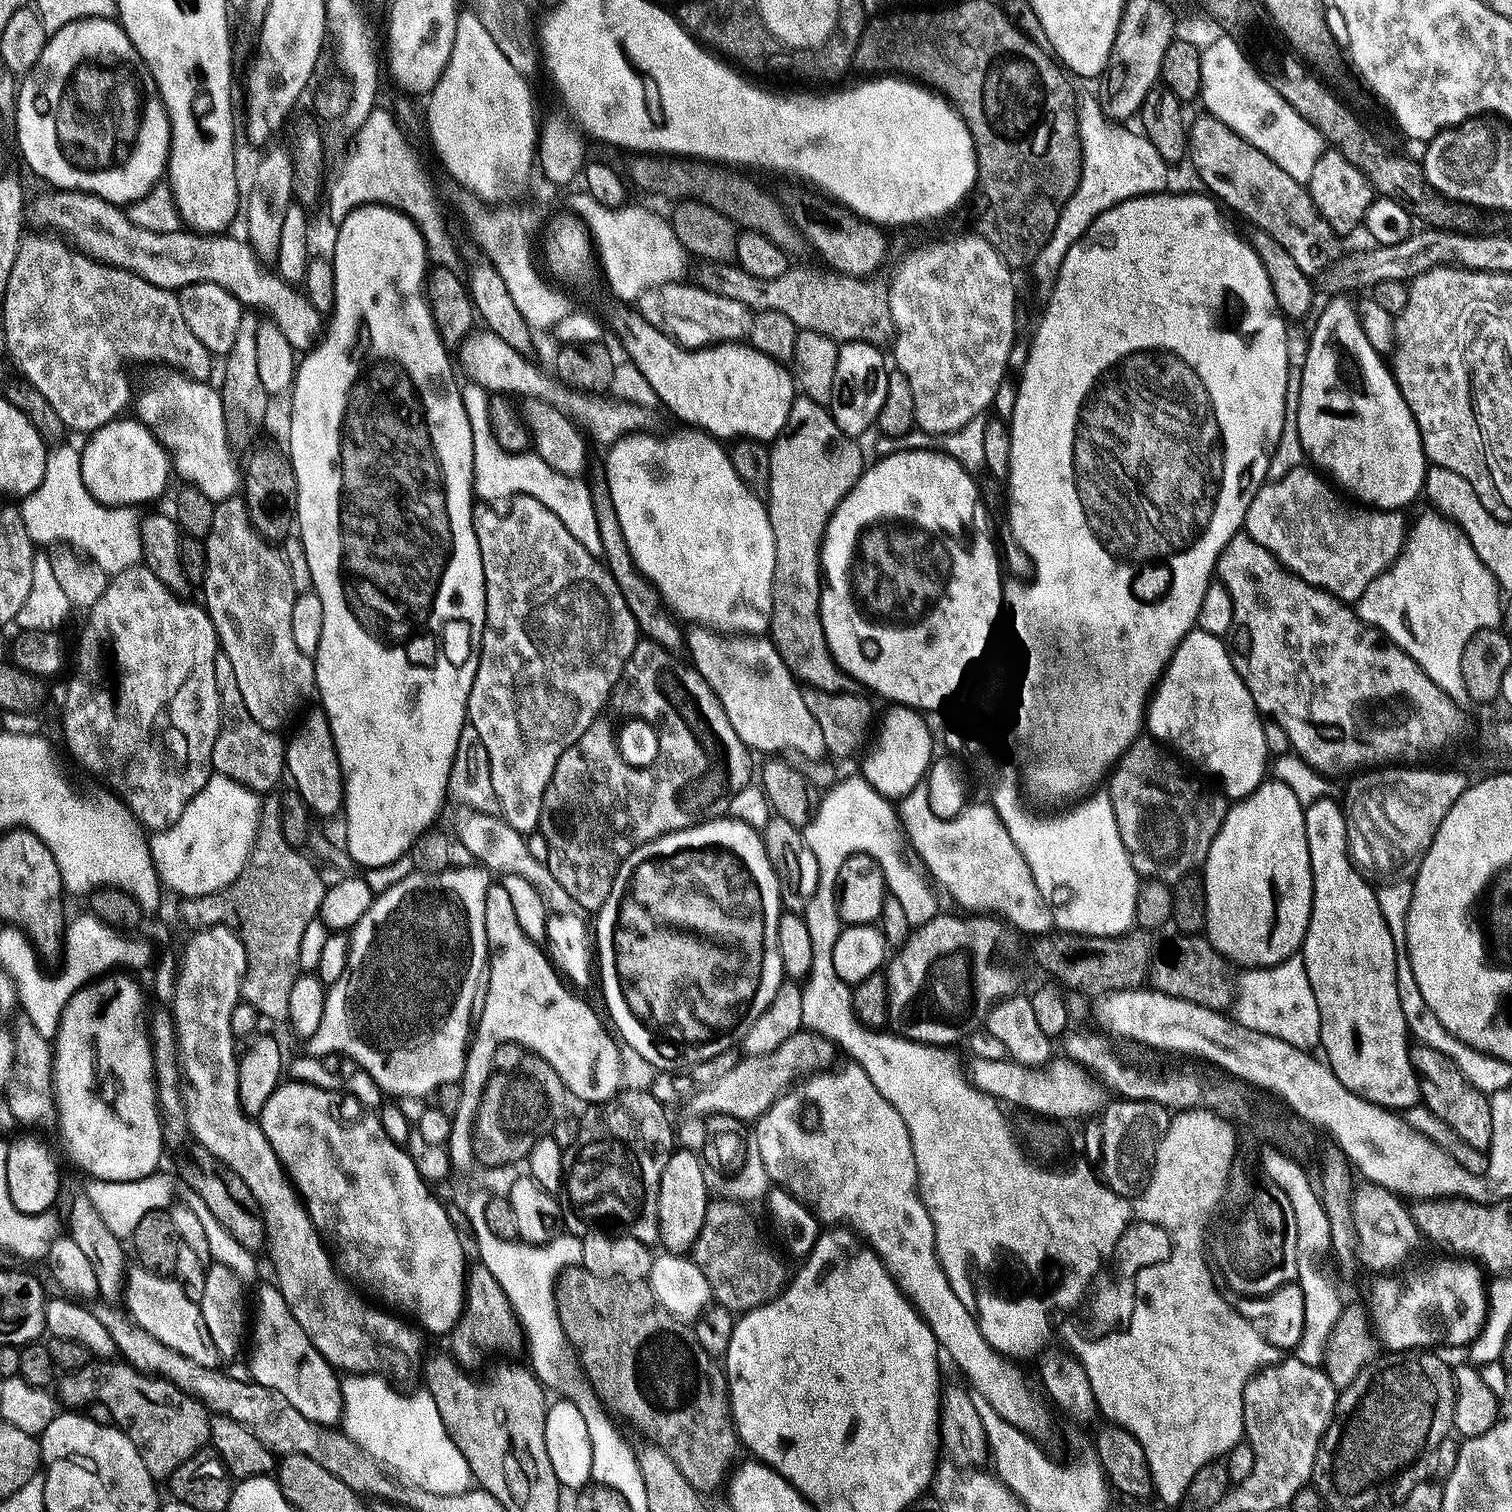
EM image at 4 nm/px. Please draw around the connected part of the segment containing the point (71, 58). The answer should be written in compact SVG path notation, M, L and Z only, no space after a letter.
M97 18L95 20L79 20L66 26L61 32L49 39L46 50L34 66L34 70L23 77L19 85L19 96L14 113L16 120L16 140L20 143L20 152L28 163L28 168L36 176L41 176L51 187L66 192L89 192L91 196L102 198L117 206L131 206L146 198L165 179L168 171L168 158L172 154L172 122L164 105L162 94L156 85L156 79L148 64L138 54L134 42L124 33L123 27L115 19Z

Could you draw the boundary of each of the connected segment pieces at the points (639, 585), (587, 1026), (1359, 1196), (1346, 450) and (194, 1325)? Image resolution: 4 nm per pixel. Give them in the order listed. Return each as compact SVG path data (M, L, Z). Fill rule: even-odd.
M605 469L595 470L591 473L592 480L588 485L591 490L591 501L594 502L594 512L597 515L598 526L601 531L603 546L603 559L608 571L618 583L626 604L630 607L631 614L640 628L641 635L645 639L654 640L664 649L680 654L686 648L686 634L682 627L671 615L660 592L637 570L630 554L629 546L626 545L625 534L622 533L621 522L618 521L618 514L614 507L613 495L610 494L608 475Z
M500 882L493 883L486 894L486 938L490 953L486 991L478 1012L478 1023L468 1045L464 1078L459 1083L464 1092L462 1102L458 1114L452 1117L452 1134L446 1145L457 1173L477 1167L476 1119L486 1086L497 1071L495 1055L504 1043L516 1043L524 1048L525 1053L550 1062L558 1078L562 1078L568 1088L569 1097L576 1099L577 1096L585 1100L585 1105L613 1100L625 1087L624 1060L620 1057L621 1045L617 1037L606 1024L604 1029L599 1014L586 1001L575 996L576 992L562 979L549 953L535 944L526 930L522 930L514 902Z
M1365 1183L1355 1191L1352 1207L1357 1234L1359 1236L1359 1263L1375 1275L1384 1276L1402 1267L1416 1252L1422 1237L1413 1221L1409 1207L1401 1197L1377 1184Z
M1340 294L1324 308L1324 313L1320 316L1320 321L1316 324L1316 329L1312 332L1312 341L1308 344L1308 357L1302 361L1304 373L1300 381L1302 382L1302 398L1298 402L1298 434L1302 434L1302 446L1307 459L1321 471L1324 471L1335 483L1340 482L1345 488L1367 507L1373 507L1377 511L1403 511L1404 507L1410 505L1419 495L1423 495L1427 485L1428 461L1426 459L1423 441L1418 430L1418 422L1414 414L1410 414L1410 406L1400 389L1400 383L1396 381L1395 371L1390 367L1385 357L1374 346L1370 346L1370 338L1366 338L1366 330L1362 330L1360 321L1360 310L1357 301L1347 300L1347 295Z
M133 1267L127 1273L122 1300L124 1304L128 1303L126 1310L132 1323L137 1324L142 1330L146 1330L146 1334L158 1338L158 1342L162 1342L162 1346L170 1346L170 1350L190 1358L198 1366L217 1367L216 1347L213 1346L212 1340L204 1328L200 1305L190 1302L190 1298L186 1298L184 1287L175 1278L165 1278L145 1268Z

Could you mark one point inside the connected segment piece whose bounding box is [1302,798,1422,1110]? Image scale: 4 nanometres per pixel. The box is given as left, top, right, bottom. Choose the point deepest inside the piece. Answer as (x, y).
(1349, 953)

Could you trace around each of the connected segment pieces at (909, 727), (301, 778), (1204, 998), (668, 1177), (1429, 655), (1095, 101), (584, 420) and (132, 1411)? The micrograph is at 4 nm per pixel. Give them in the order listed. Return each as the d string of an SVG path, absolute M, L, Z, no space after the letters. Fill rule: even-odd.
M900 705L890 708L882 726L878 728L873 744L867 753L864 764L863 779L874 786L876 792L888 800L899 802L925 781L932 767L934 753L934 736L921 713L915 709Z
M316 709L301 726L286 746L287 769L289 777L293 778L293 785L299 792L307 807L315 817L330 818L343 811L344 807L344 771L341 770L341 760L338 758L337 746L333 738L333 730L329 718L323 709Z
M1203 935L1184 936L1172 948L1168 957L1157 959L1150 977L1155 991L1170 998L1185 1000L1215 1012L1227 1013L1233 1007L1237 981L1234 979L1233 965Z
M677 1150L670 1158L670 1166L666 1166L666 1174L662 1176L662 1190L658 1198L660 1244L665 1253L688 1254L695 1249L702 1226L706 1226L710 1203L707 1175L705 1165L695 1151Z
M1428 510L1425 516L1420 516L1411 525L1408 534L1408 543L1404 545L1404 552L1396 559L1396 563L1383 572L1376 581L1373 582L1366 590L1366 594L1355 605L1356 613L1369 624L1371 628L1377 628L1378 631L1384 633L1387 639L1391 640L1396 647L1403 650L1406 654L1410 654L1410 658L1414 658L1414 662L1418 662L1418 666L1430 678L1430 682L1434 682L1434 686L1438 686L1448 695L1451 700L1464 702L1468 700L1468 692L1464 689L1464 679L1462 678L1462 654L1466 650L1466 646L1470 642L1470 638L1474 638L1474 634L1478 634L1483 628L1500 628L1502 624L1502 589L1497 584L1495 578L1490 574L1490 570L1478 558L1478 554L1474 550L1474 546L1466 538L1466 534L1453 524L1451 520L1440 515L1435 510Z
M1092 90L1077 91L1074 103L1079 122L1081 148L1081 172L1078 190L1063 208L1050 242L1043 247L1032 267L1044 293L1051 293L1056 284L1061 266L1067 254L1088 232L1090 226L1122 202L1136 197L1154 196L1165 193L1168 186L1170 166L1143 133L1128 132L1109 119L1103 108L1103 101Z
M489 330L473 331L471 336L458 350L458 364L469 376L473 385L487 390L492 394L522 394L524 398L540 399L544 403L564 414L570 422L576 424L577 428L584 433L585 437L593 445L596 444L601 450L613 448L622 438L635 436L637 434L652 434L657 431L660 424L659 411L656 408L646 406L634 406L622 402L608 394L597 394L594 392L579 392L577 388L562 383L555 375L543 372L539 363L527 360L514 346L502 342L498 334Z
M92 1362L85 1371L65 1375L64 1381L60 1380L58 1384L59 1399L63 1403L65 1400L69 1404L67 1407L72 1410L84 1410L84 1407L95 1399L98 1403L105 1404L109 1414L114 1418L112 1420L115 1426L128 1435L130 1441L138 1448L142 1461L146 1462L146 1467L154 1480L168 1482L180 1466L209 1447L212 1438L210 1434L212 1416L202 1402L178 1390L178 1386L174 1386L170 1381L149 1376L127 1362L112 1363L116 1362Z

